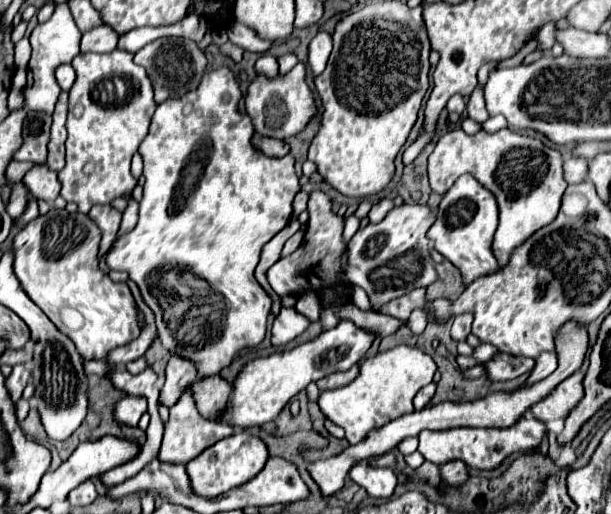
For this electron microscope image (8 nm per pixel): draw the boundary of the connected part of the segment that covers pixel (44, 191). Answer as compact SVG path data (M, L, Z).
M47 166L31 168L25 174L23 184L29 188L29 192L33 194L35 200L45 200L45 202L53 202L61 190L61 182L57 180L57 172L49 170Z

